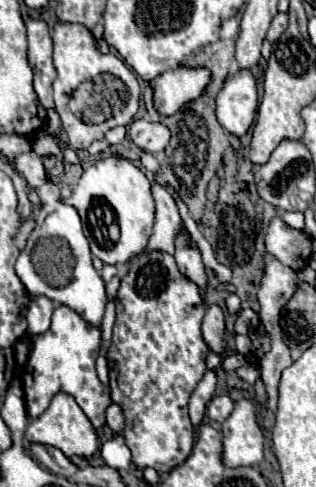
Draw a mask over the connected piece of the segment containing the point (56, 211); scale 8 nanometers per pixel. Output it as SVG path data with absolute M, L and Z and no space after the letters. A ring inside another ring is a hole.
M47 181L37 189L41 199L41 209L35 219L35 229L27 239L27 247L21 251L17 259L17 275L27 287L29 295L47 295L49 299L71 307L77 315L81 315L89 325L99 327L105 313L105 283L101 275L93 269L89 243L81 231L81 219L71 205L61 201L59 185ZM79 265L79 271L75 269Z

